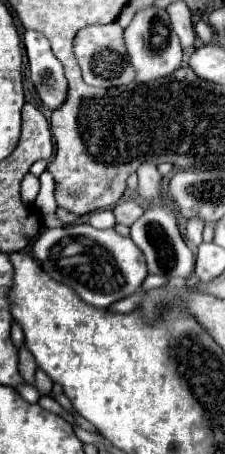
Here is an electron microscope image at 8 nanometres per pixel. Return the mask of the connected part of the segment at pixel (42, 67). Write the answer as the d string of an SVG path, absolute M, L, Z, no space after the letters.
M25 30L23 44L29 58L31 82L35 84L41 102L51 110L59 108L59 104L65 100L67 80L63 76L61 62L51 52L49 40L39 32Z

